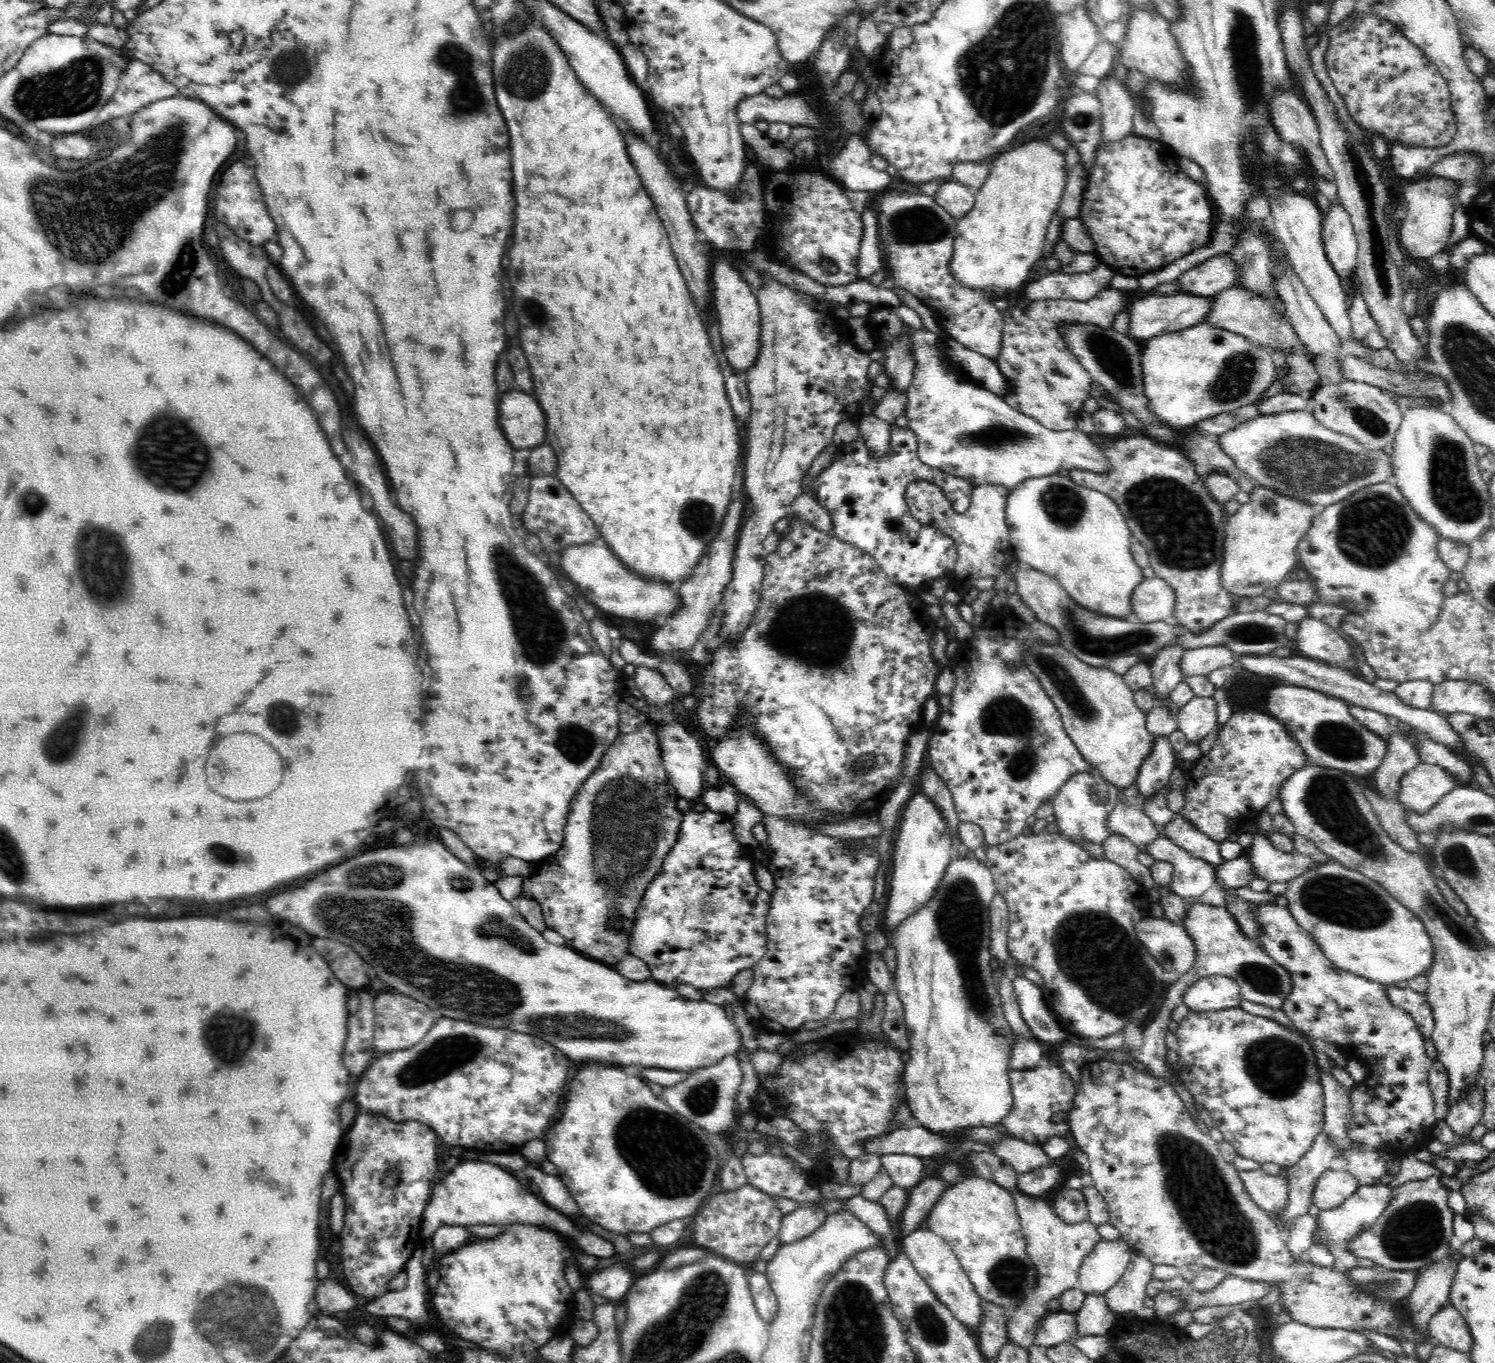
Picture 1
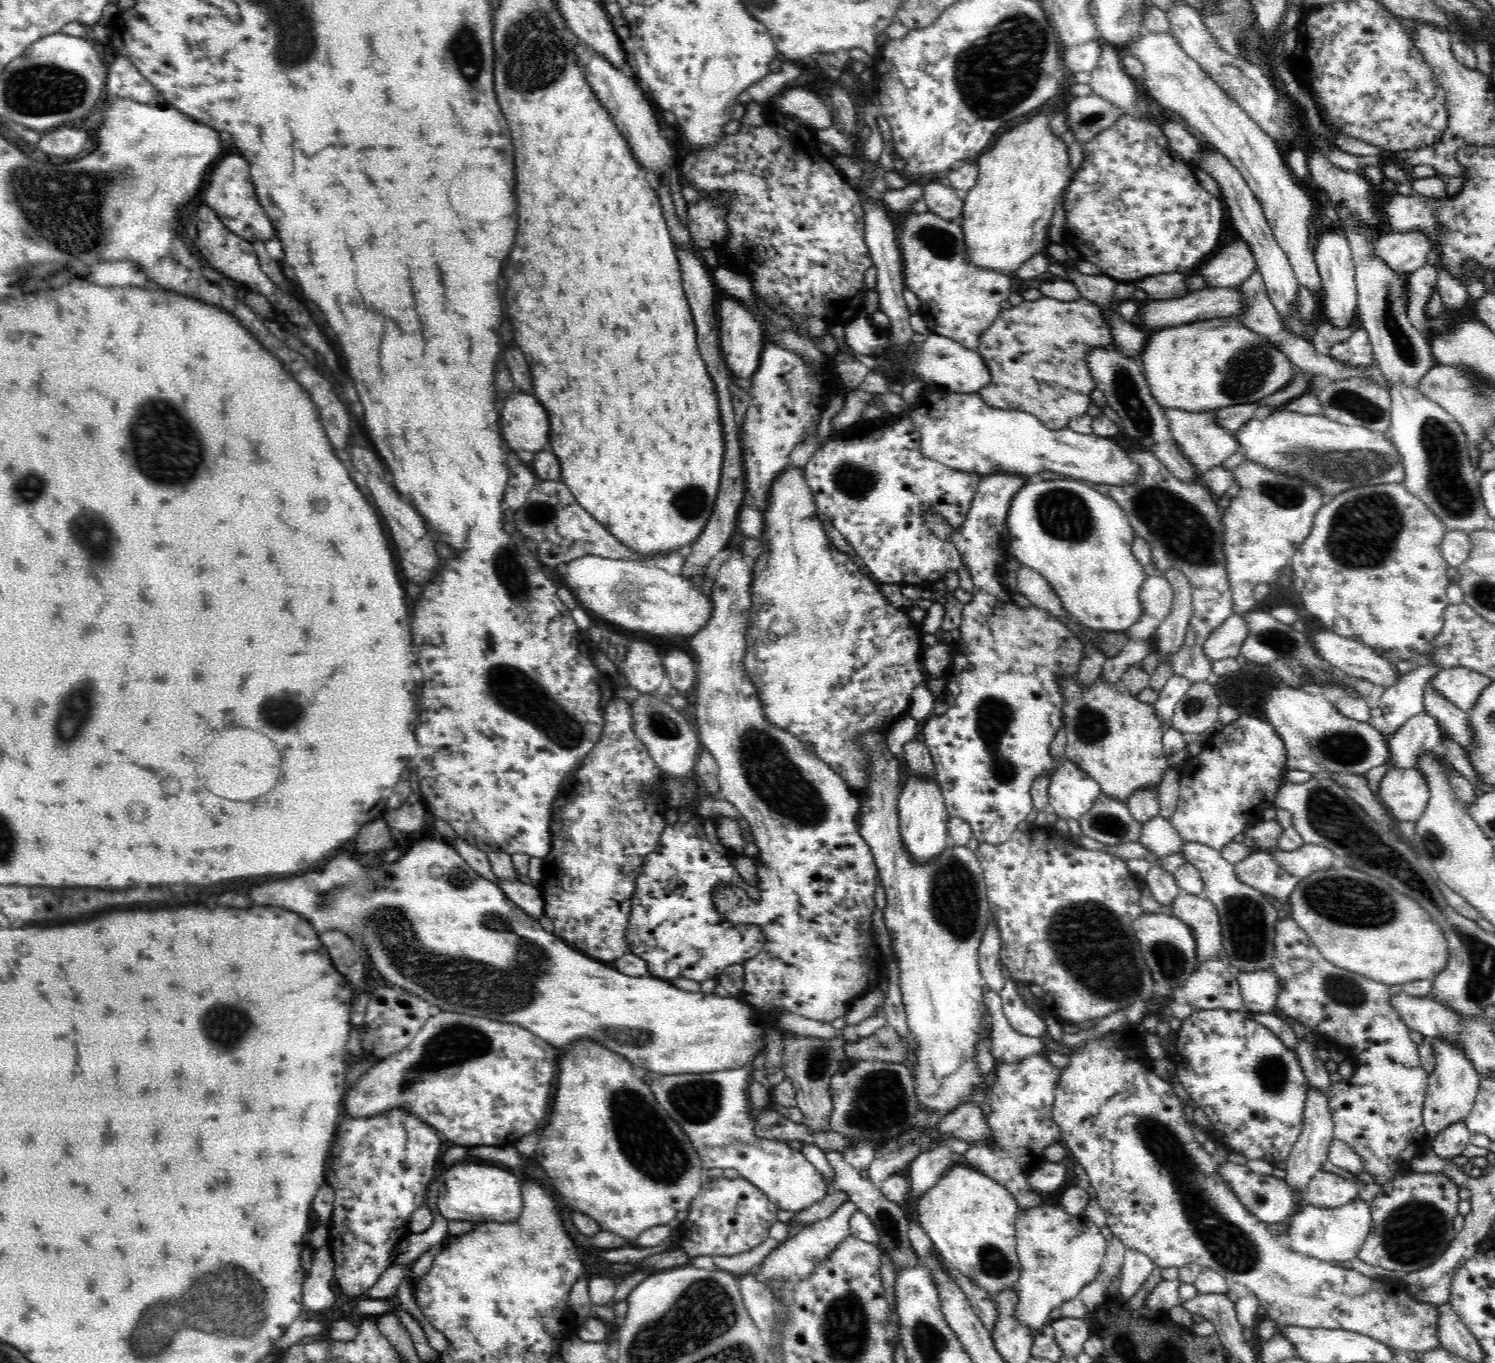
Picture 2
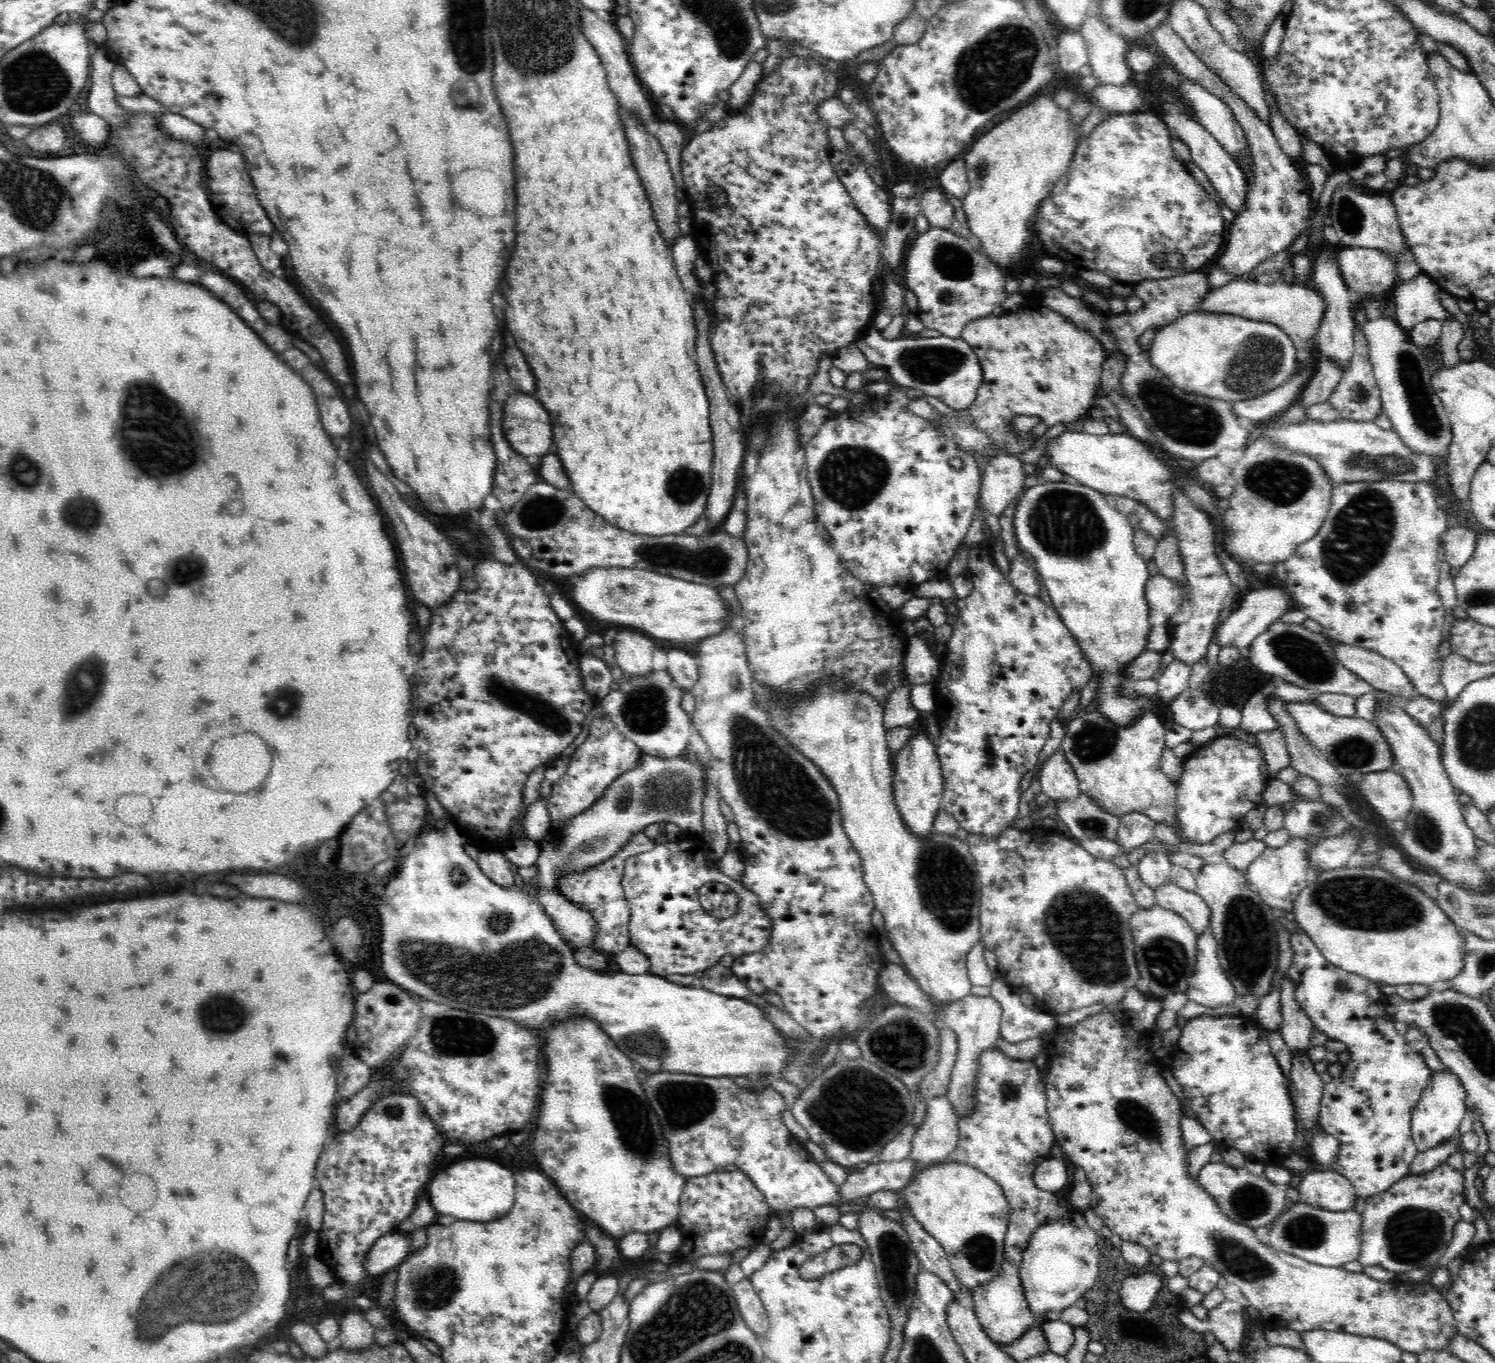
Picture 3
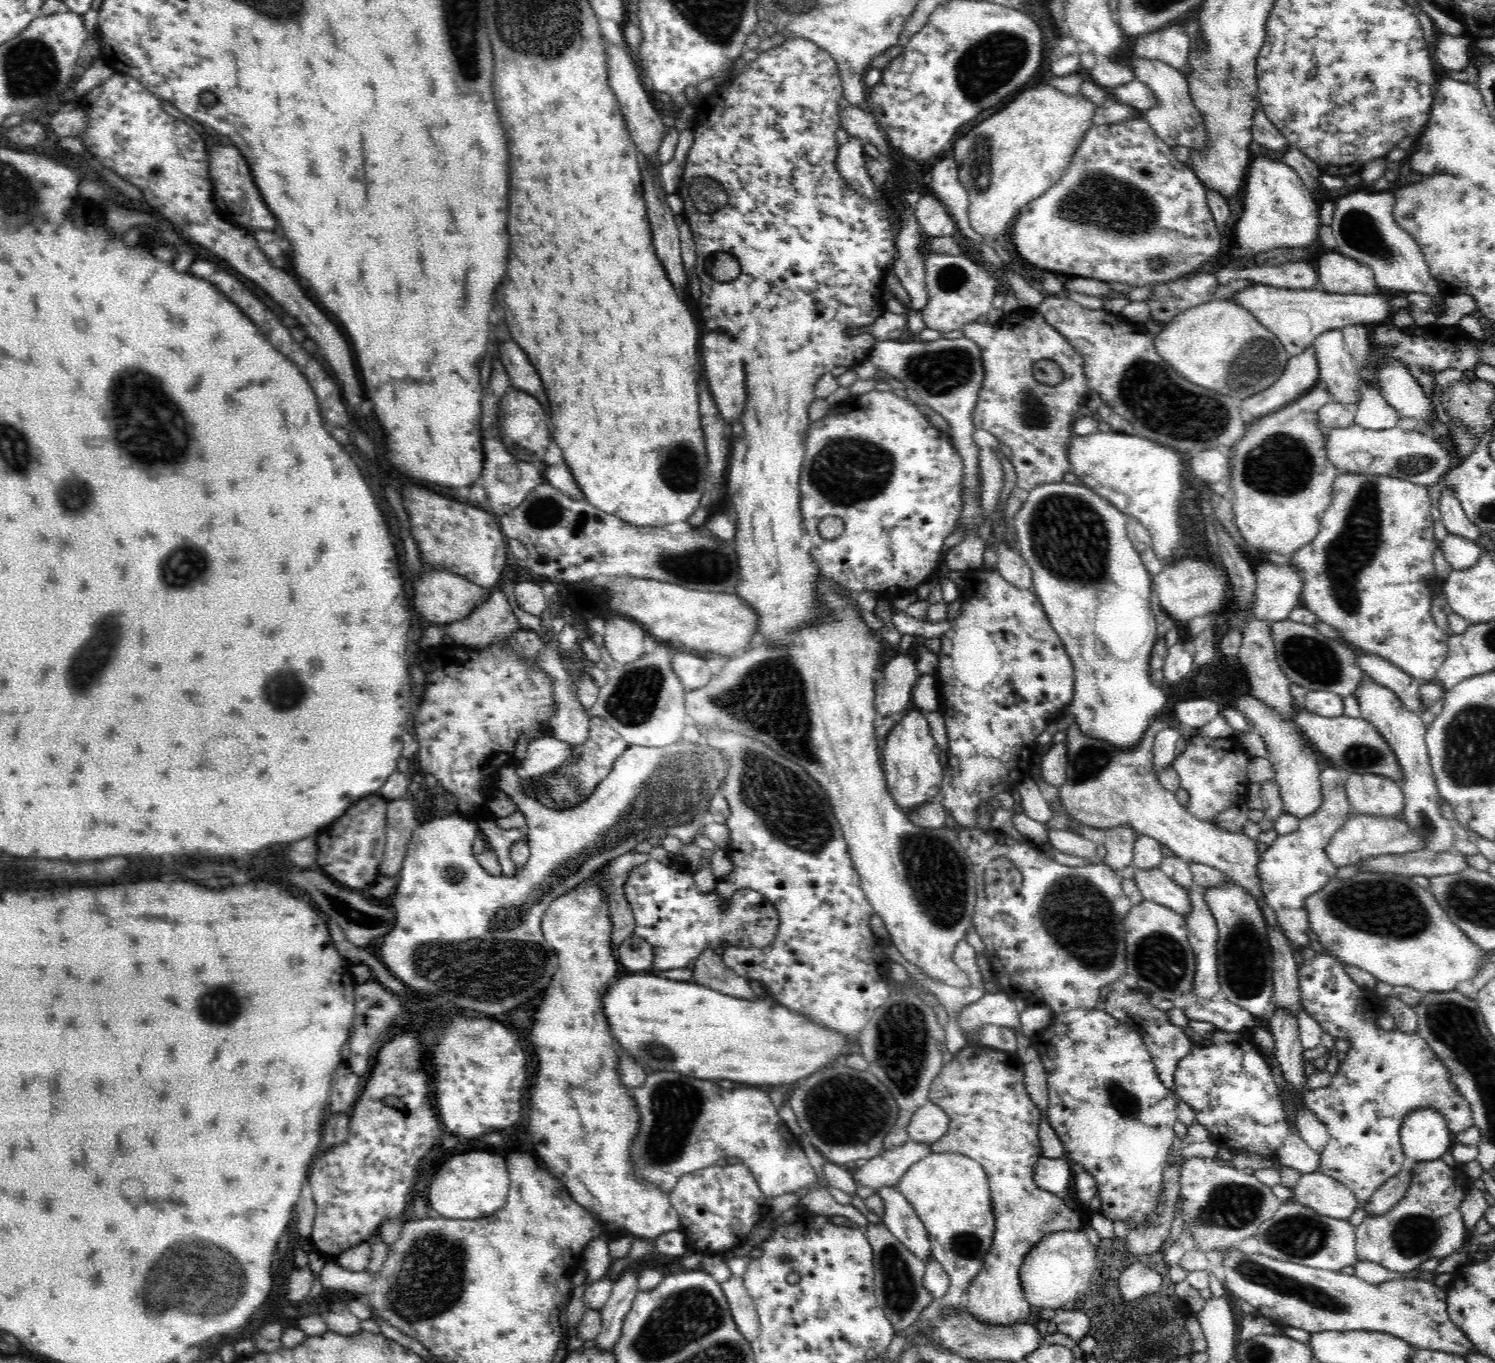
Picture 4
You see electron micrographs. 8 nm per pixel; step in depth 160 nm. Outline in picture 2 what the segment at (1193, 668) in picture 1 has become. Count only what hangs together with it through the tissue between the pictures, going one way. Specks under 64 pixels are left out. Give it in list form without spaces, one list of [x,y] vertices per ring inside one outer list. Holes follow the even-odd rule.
[[[1234,614],[1223,626],[1212,632],[1204,644],[1204,653],[1212,662],[1236,657],[1241,653],[1242,644],[1248,636],[1248,623],[1241,615]]]

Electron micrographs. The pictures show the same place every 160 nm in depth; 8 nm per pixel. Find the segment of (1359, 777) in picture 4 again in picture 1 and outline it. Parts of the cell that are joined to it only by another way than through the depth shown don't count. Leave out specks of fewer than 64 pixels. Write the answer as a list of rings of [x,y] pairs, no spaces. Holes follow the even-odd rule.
[[[1421,763],[1402,778],[1397,800],[1406,810],[1425,813],[1458,786],[1456,779],[1444,768]]]

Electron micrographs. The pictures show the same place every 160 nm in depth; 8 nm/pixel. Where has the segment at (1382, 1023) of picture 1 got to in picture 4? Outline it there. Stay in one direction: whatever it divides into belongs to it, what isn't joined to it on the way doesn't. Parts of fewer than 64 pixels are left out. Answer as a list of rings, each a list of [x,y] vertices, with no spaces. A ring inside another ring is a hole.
[[[1317,954],[1316,957],[1312,960],[1304,959],[1301,962],[1301,965],[1298,969],[1297,977],[1299,978],[1300,985],[1300,1000],[1303,1006],[1303,1009],[1312,1017],[1314,1020],[1317,1020],[1320,1023],[1320,1026],[1333,1036],[1335,1040],[1344,1039],[1349,1040],[1352,1046],[1347,1052],[1346,1058],[1343,1060],[1343,1063],[1340,1064],[1339,1071],[1332,1076],[1331,1083],[1328,1086],[1312,1089],[1310,1091],[1305,1091],[1304,1094],[1304,1105],[1310,1109],[1314,1115],[1326,1126],[1327,1132],[1329,1133],[1330,1139],[1328,1145],[1322,1150],[1321,1162],[1320,1162],[1320,1171],[1323,1174],[1326,1174],[1328,1177],[1338,1181],[1339,1183],[1344,1184],[1348,1190],[1351,1190],[1355,1197],[1357,1198],[1358,1204],[1360,1207],[1364,1206],[1366,1202],[1370,1201],[1370,1198],[1374,1196],[1375,1192],[1388,1181],[1392,1176],[1398,1175],[1398,1172],[1401,1172],[1405,1165],[1408,1165],[1405,1156],[1404,1149],[1402,1149],[1400,1132],[1402,1129],[1403,1120],[1407,1118],[1414,1109],[1420,1108],[1435,1108],[1435,1110],[1441,1110],[1447,1118],[1447,1124],[1449,1124],[1449,1130],[1453,1137],[1460,1132],[1464,1132],[1466,1128],[1474,1126],[1474,1118],[1472,1115],[1472,1109],[1470,1105],[1466,1102],[1466,1099],[1460,1095],[1457,1086],[1452,1081],[1448,1069],[1440,1062],[1440,1059],[1436,1056],[1436,1053],[1432,1050],[1432,1047],[1416,1032],[1414,1034],[1406,1034],[1402,1032],[1399,1028],[1394,1028],[1394,1030],[1384,1030],[1380,1028],[1378,1023],[1374,1022],[1371,1013],[1370,1005],[1370,996],[1362,990],[1360,984],[1354,982],[1352,977],[1346,973],[1344,965],[1338,959],[1330,957],[1330,955]]]

